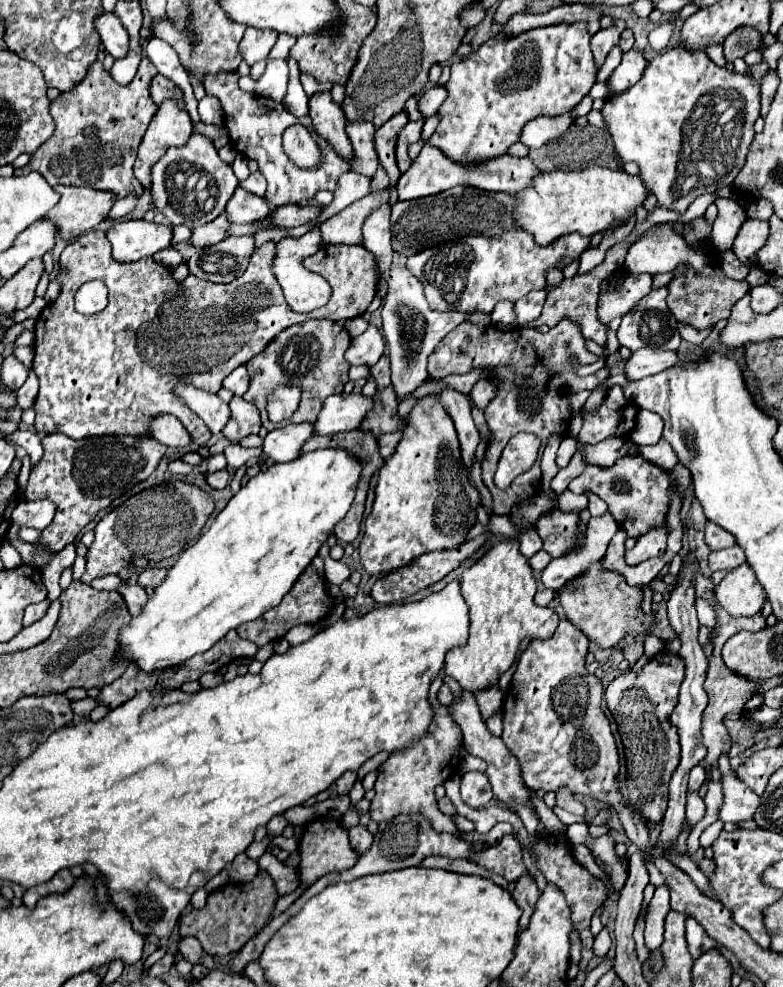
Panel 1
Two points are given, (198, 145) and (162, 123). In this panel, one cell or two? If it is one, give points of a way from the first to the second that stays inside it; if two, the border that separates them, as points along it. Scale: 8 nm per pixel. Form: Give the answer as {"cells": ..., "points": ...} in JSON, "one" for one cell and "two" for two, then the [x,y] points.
{"cells":"two","points":[[150,189],[154,164],[169,149],[183,147],[191,138],[191,135],[195,134]]}

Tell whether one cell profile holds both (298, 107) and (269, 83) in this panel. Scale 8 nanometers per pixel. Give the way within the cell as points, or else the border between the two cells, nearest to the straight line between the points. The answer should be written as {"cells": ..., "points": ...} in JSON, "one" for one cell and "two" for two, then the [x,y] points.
{"cells":"two","points":[[283,102],[283,99],[287,94],[289,78],[289,68],[287,60]]}

